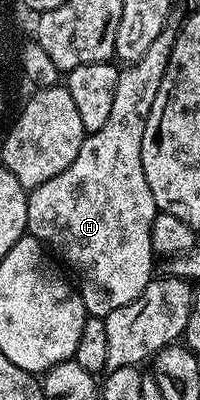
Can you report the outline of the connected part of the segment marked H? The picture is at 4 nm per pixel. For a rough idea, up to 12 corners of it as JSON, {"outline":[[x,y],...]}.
{"outline":[[175,37],[120,71],[105,128],[27,196],[88,315],[153,278],[141,140]]}

